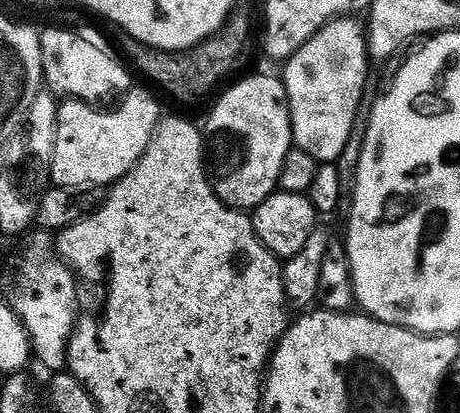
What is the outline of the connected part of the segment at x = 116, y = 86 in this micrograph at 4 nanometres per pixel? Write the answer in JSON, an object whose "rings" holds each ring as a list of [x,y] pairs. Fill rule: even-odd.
{"rings":[[[67,28],[42,29],[39,41],[43,79],[56,97],[86,100],[89,104],[98,105],[103,102],[99,100],[119,98],[131,91],[133,81],[126,66],[105,45]]]}

